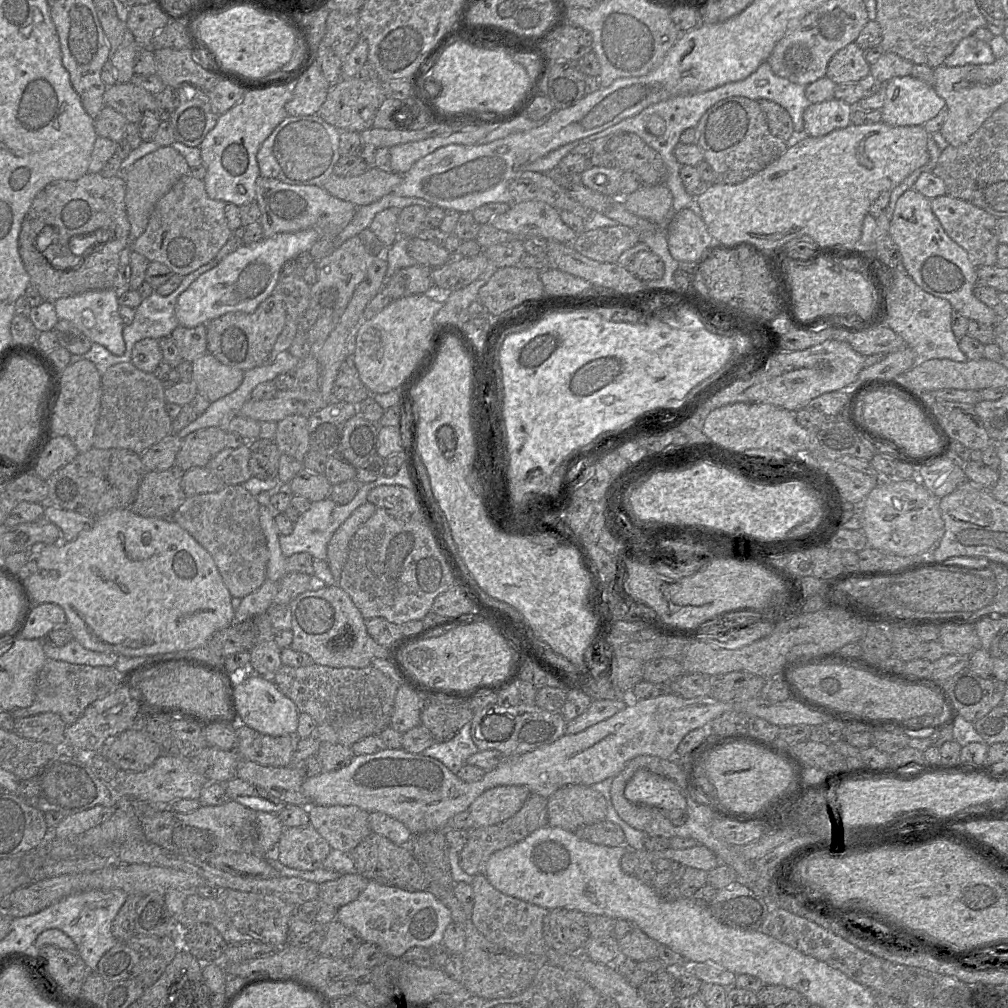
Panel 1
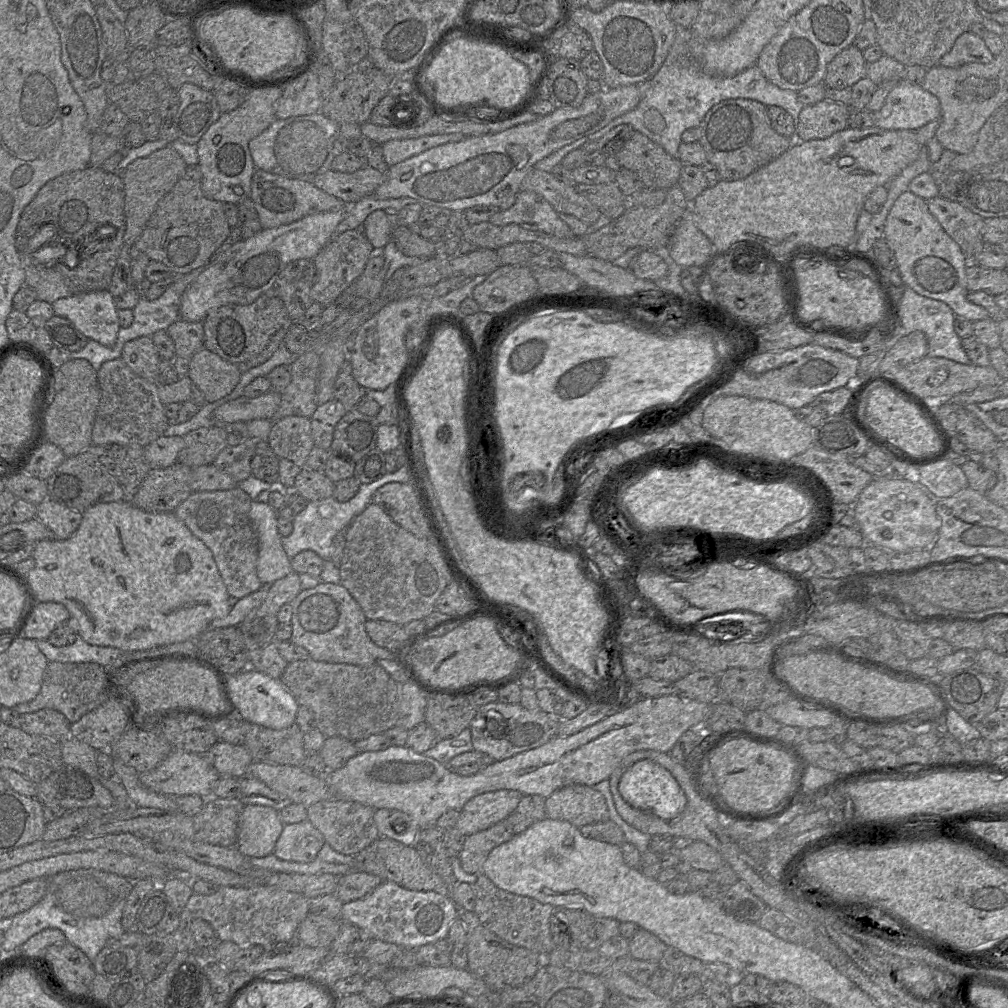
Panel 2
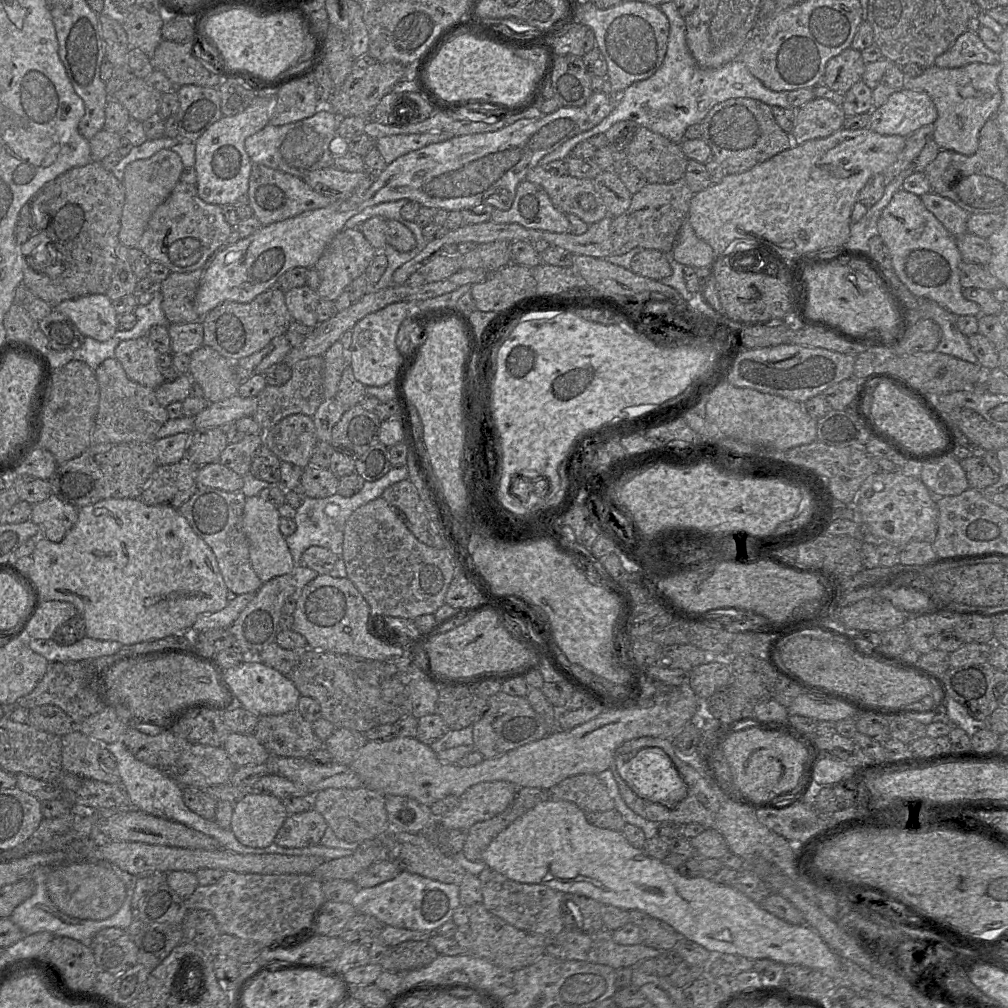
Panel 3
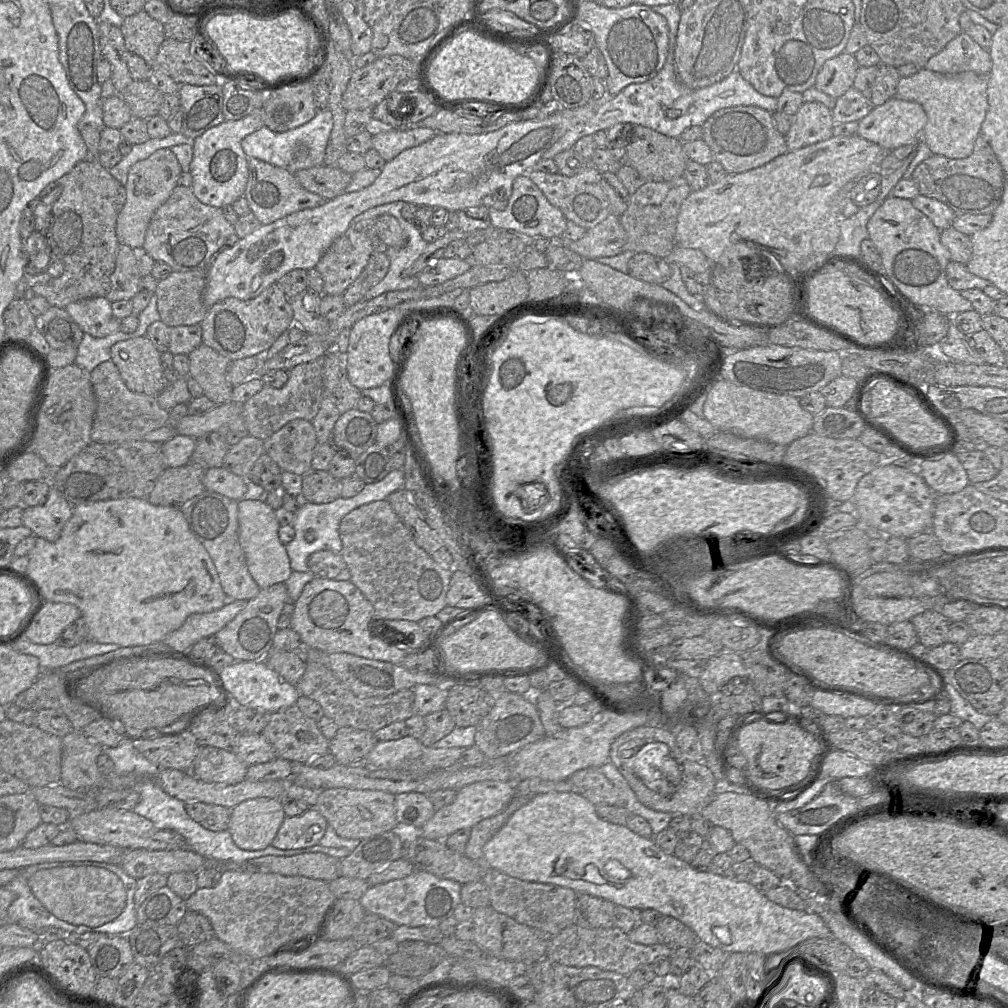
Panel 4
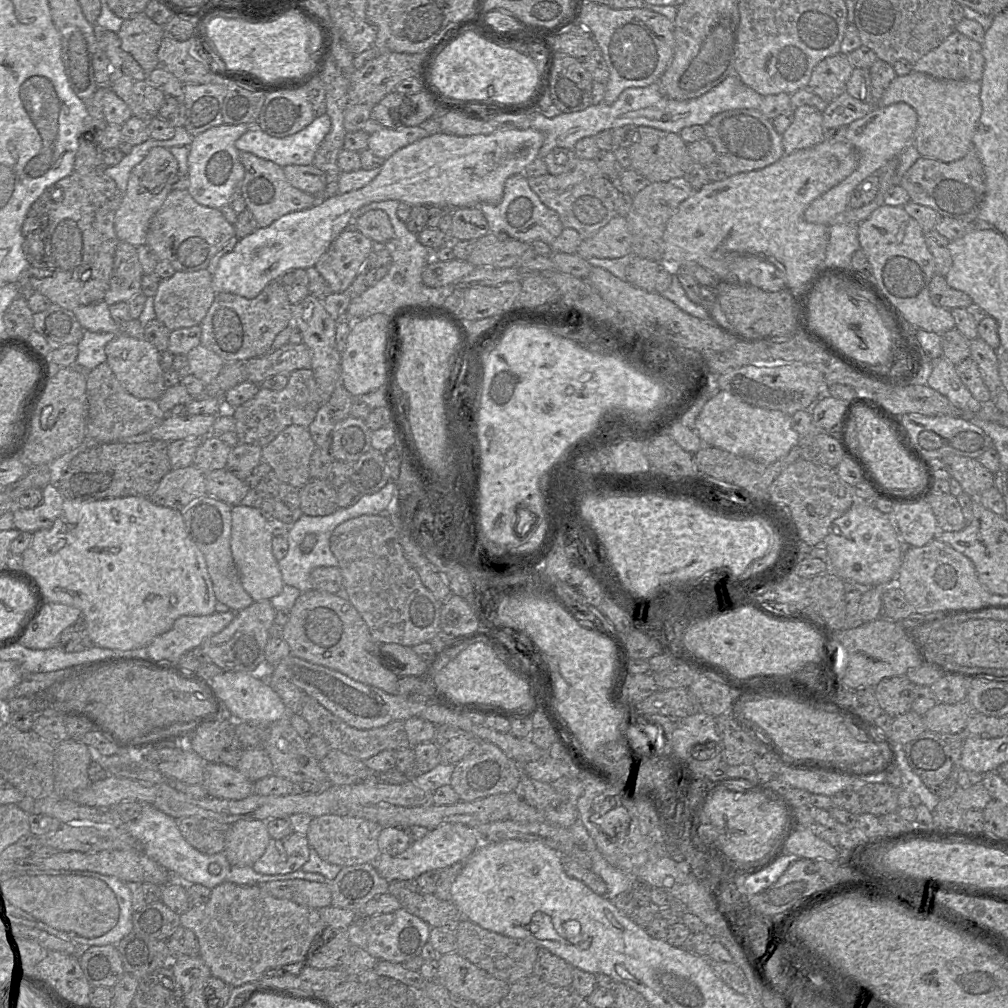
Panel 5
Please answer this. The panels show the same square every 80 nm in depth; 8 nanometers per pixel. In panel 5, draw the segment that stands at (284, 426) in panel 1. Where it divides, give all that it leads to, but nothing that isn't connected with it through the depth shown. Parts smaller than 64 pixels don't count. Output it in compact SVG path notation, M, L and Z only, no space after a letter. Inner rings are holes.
M292 425L262 448L262 460L270 465L281 483L301 489L311 479L310 458L316 448L308 428Z

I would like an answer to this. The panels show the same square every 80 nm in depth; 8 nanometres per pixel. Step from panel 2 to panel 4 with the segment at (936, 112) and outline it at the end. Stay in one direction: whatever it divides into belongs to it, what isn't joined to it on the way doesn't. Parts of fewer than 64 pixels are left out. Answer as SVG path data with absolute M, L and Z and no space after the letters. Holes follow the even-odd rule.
M891 97L859 120L857 135L891 152L921 140L927 120L927 114L919 103Z

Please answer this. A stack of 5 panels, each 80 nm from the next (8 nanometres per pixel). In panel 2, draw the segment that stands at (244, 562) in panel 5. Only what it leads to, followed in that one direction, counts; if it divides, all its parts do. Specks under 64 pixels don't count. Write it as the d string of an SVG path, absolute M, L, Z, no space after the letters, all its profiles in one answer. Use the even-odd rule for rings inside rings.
M254 500L250 519L258 541L257 576L263 586L269 586L292 572L291 559L281 543L276 510L268 503Z

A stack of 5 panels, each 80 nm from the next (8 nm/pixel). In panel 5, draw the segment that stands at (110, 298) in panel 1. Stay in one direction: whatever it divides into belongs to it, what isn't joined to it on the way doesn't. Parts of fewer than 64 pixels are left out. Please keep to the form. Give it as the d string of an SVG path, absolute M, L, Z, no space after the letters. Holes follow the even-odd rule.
M103 300L72 311L85 331L120 333L120 327L111 317L109 305Z

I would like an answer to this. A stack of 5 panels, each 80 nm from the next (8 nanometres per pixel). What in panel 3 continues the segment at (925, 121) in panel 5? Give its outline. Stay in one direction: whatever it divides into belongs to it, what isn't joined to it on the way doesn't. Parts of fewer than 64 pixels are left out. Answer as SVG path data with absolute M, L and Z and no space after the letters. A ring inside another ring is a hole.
M999 62L995 64L971 63L958 68L941 68L931 66L914 78L906 78L905 89L927 93L937 109L937 119L934 122L933 140L940 150L953 151L964 156L973 155L978 147L978 137L985 122L994 117L1002 101L1002 93L998 85L1001 71Z

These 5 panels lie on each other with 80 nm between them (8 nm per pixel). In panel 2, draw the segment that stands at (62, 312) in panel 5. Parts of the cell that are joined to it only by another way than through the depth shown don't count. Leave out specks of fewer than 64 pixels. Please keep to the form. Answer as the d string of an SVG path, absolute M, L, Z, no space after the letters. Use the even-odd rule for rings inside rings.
M55 314L46 321L44 328L48 332L54 347L69 352L82 350L89 340L70 320Z

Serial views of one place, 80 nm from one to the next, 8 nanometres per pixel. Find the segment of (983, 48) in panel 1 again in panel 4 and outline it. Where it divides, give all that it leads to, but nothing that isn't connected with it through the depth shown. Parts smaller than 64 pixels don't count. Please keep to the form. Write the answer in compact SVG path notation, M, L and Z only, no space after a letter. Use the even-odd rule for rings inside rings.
M963 31L933 55L924 66L927 70L942 74L972 71L981 75L988 75L991 67L989 51Z

